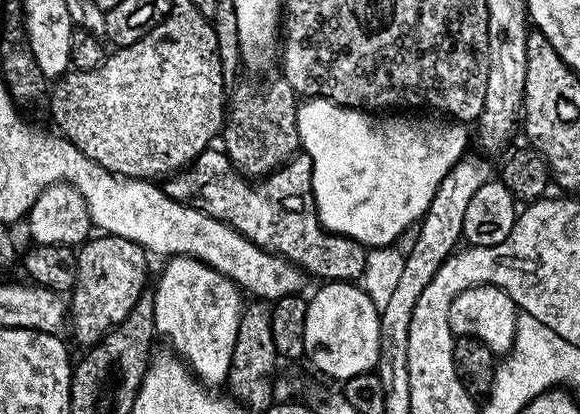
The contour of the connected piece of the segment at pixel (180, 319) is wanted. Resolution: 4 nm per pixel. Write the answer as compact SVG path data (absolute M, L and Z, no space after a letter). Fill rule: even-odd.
M176 255L166 262L163 274L155 285L153 300L155 302L155 332L163 337L176 349L178 356L189 366L192 373L204 386L223 385L229 375L233 343L237 343L237 327L245 308L244 302L239 302L241 290L234 281L224 273L218 273L204 261L196 257Z

